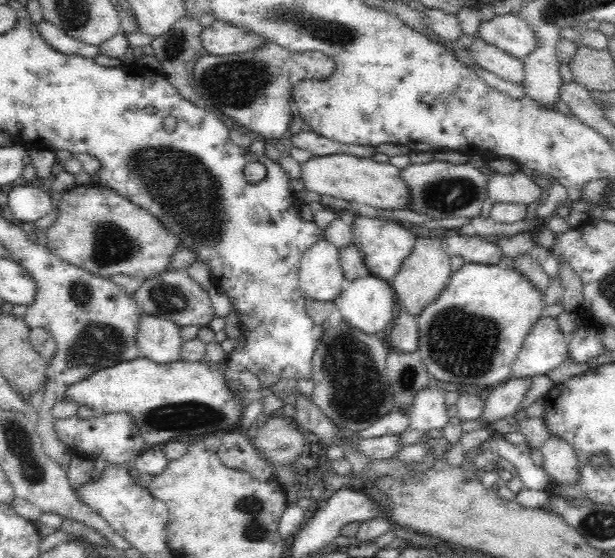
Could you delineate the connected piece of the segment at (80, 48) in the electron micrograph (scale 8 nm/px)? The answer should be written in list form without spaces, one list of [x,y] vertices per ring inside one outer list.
[[[42,20],[36,24],[44,42],[46,42],[50,48],[54,49],[54,51],[58,51],[58,53],[62,53],[66,56],[76,55],[82,58],[93,58],[99,54],[98,46],[73,41],[63,29],[47,21]]]

